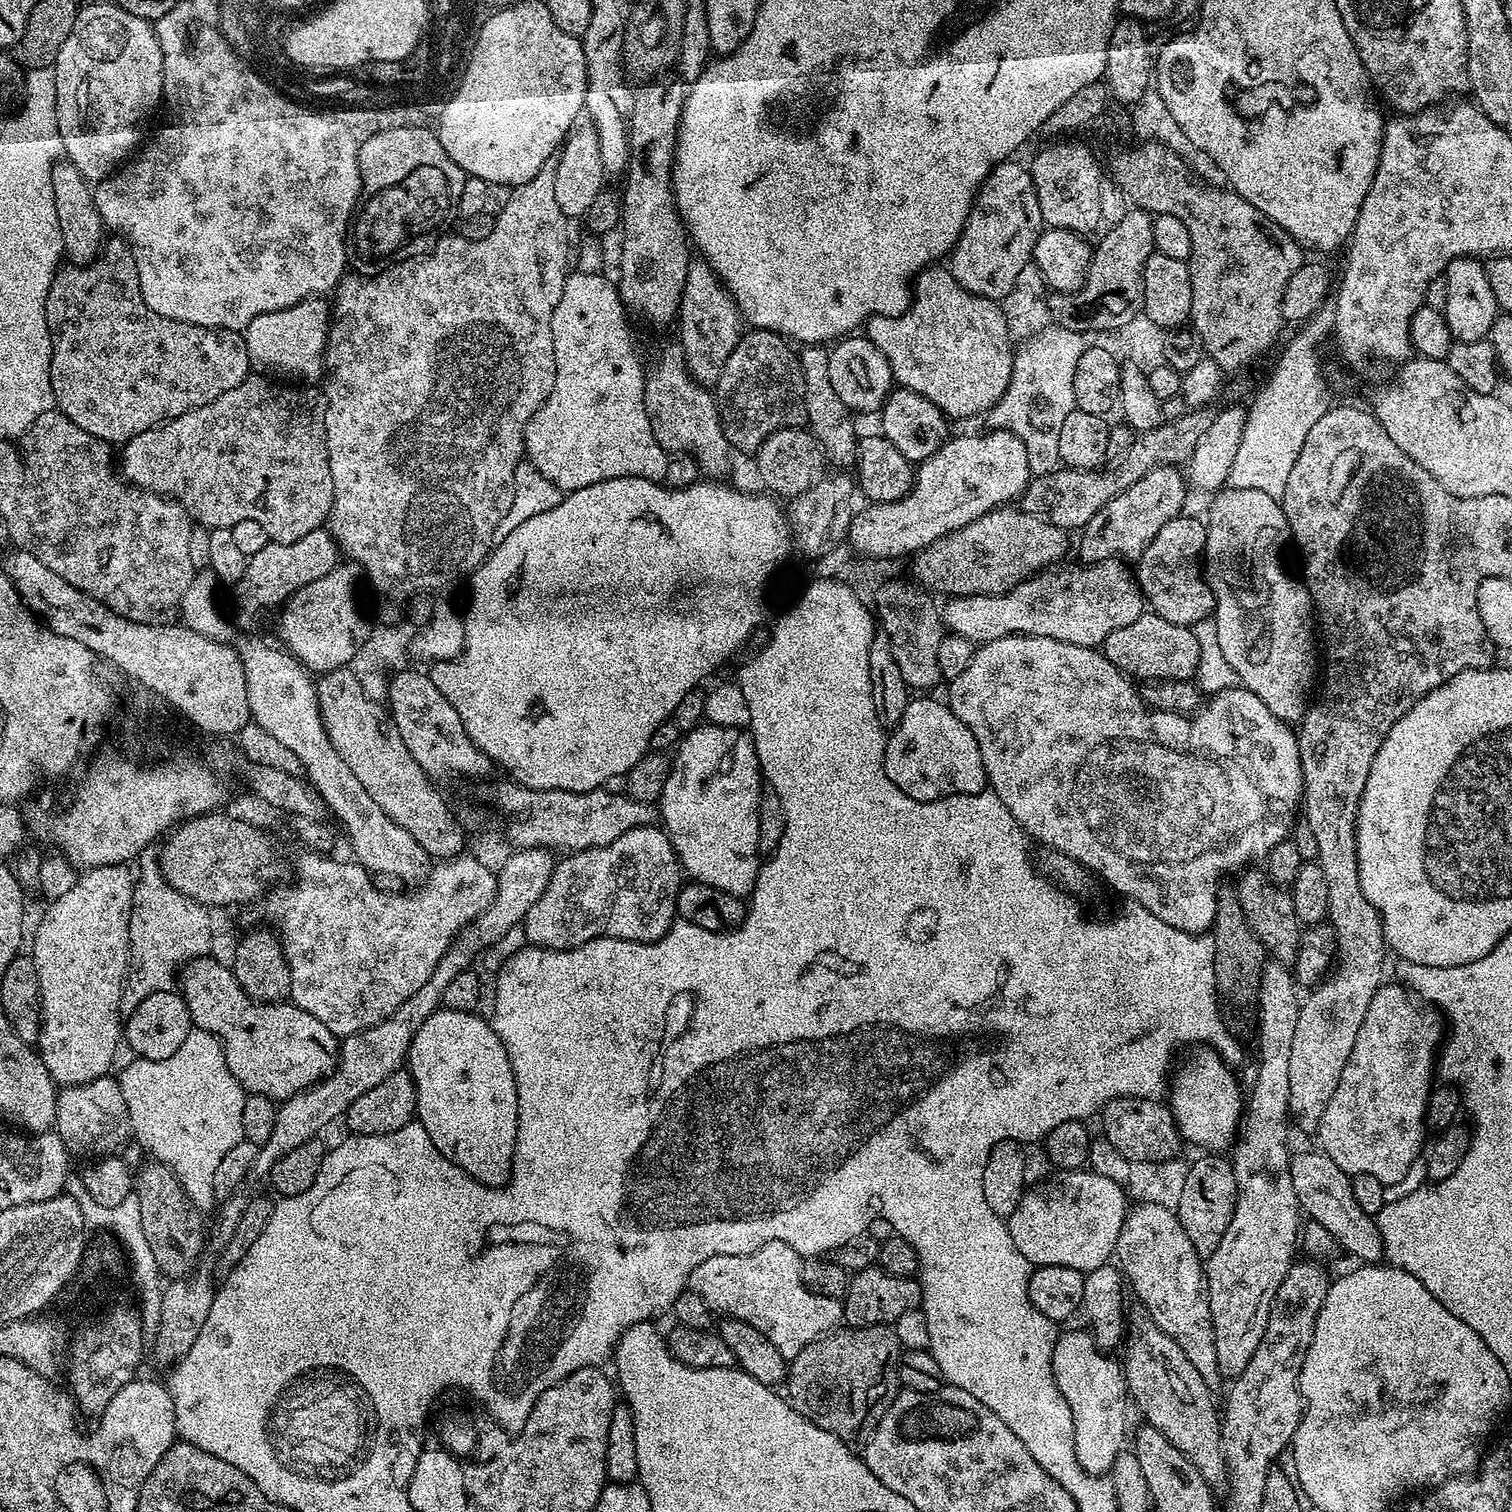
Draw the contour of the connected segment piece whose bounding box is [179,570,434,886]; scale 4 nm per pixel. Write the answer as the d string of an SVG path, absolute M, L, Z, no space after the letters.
M200 570L193 575L190 586L180 603L179 619L184 627L194 630L198 634L206 634L206 638L214 638L214 642L227 644L234 641L236 653L240 656L246 674L246 698L250 702L252 720L258 726L262 726L262 730L274 734L274 738L278 738L278 742L283 742L298 758L303 775L319 793L327 811L334 812L337 818L344 823L344 828L348 831L348 840L352 843L352 852L356 855L353 856L355 863L361 864L365 870L377 877L389 876L392 880L401 880L404 884L412 884L404 886L423 885L433 867L433 857L429 856L426 850L422 850L422 846L418 846L414 834L410 834L405 828L395 824L384 813L382 806L378 806L378 802L374 802L374 798L370 798L370 794L366 794L366 786L362 786L362 782L358 782L358 778L354 778L350 766L346 766L346 762L342 762L342 754L338 754L338 750L334 750L334 746L326 734L326 726L320 717L316 680L313 673L287 650L271 652L262 641L254 640L250 636L240 636L235 640L235 626L220 613L220 608L216 605L216 588L218 589L218 581L216 575L210 570Z

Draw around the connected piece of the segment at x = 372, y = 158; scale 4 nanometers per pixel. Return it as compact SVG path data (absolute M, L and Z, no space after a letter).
M389 126L386 130L373 136L365 136L359 141L358 170L365 193L371 188L384 188L384 184L392 184L400 180L400 176L416 168L416 164L432 164L435 168L440 168L440 173L448 176L451 188L463 188L466 173L452 161L450 154L446 154L444 143L440 141L439 135L431 127L419 127L394 128Z

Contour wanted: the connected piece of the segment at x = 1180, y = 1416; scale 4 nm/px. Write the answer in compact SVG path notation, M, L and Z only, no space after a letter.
M1135 1308L1126 1316L1128 1353L1122 1356L1124 1381L1128 1383L1131 1403L1140 1407L1147 1424L1154 1426L1158 1434L1170 1438L1170 1442L1194 1462L1208 1485L1214 1490L1223 1489L1228 1482L1228 1467L1220 1437L1222 1416L1218 1404L1212 1401L1214 1392L1206 1386L1174 1339L1158 1328L1144 1308Z

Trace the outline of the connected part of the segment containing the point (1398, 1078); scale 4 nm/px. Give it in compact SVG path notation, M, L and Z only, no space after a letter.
M1399 983L1387 984L1377 988L1366 1018L1362 1018L1362 1030L1358 1030L1358 1038L1354 1038L1354 1050L1350 1050L1346 1070L1342 1070L1342 1078L1338 1078L1338 1090L1334 1090L1334 1098L1330 1098L1326 1110L1322 1110L1318 1137L1324 1147L1321 1148L1323 1155L1330 1157L1334 1166L1349 1176L1370 1174L1378 1178L1378 1182L1392 1186L1411 1170L1415 1160L1417 1163L1421 1159L1426 1148L1424 1111L1434 1087L1432 1076L1434 1080L1438 1068L1442 1016L1439 1011L1417 1003Z

